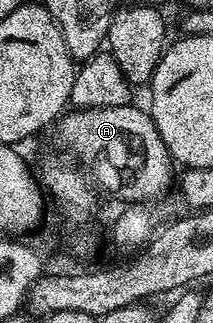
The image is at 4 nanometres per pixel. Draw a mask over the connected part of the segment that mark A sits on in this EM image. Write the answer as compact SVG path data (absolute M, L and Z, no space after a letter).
M135 104L117 108L71 108L54 123L55 138L76 158L86 177L100 191L120 198L123 204L151 204L171 186L171 153L165 148L154 120Z

